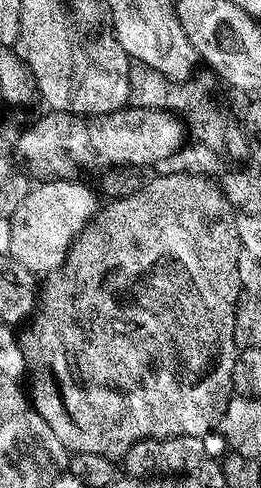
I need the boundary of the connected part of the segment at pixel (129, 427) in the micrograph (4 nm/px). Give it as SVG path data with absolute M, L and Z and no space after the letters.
M162 172L159 178L147 181L140 189L107 201L76 235L66 258L57 270L41 279L36 294L32 317L17 335L18 346L26 365L25 377L30 377L28 397L37 414L56 432L56 440L74 456L101 456L111 460L125 459L132 444L149 438L175 438L196 436L205 438L217 427L224 408L228 408L234 394L232 368L238 359L238 346L234 342L236 304L243 293L240 284L240 256L243 248L238 235L238 214L228 204L225 194L217 185L212 186L195 173Z

